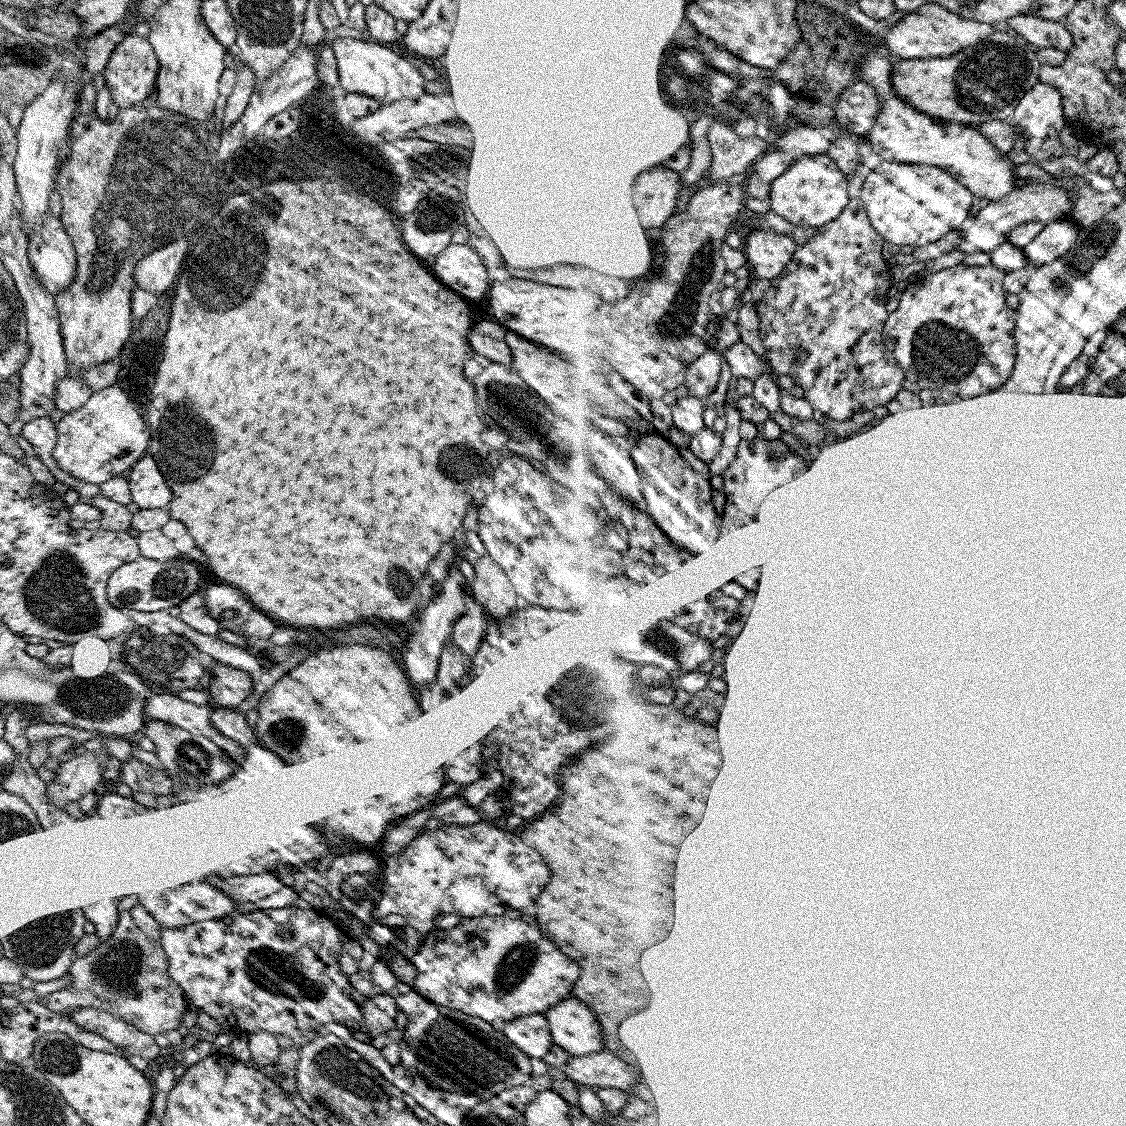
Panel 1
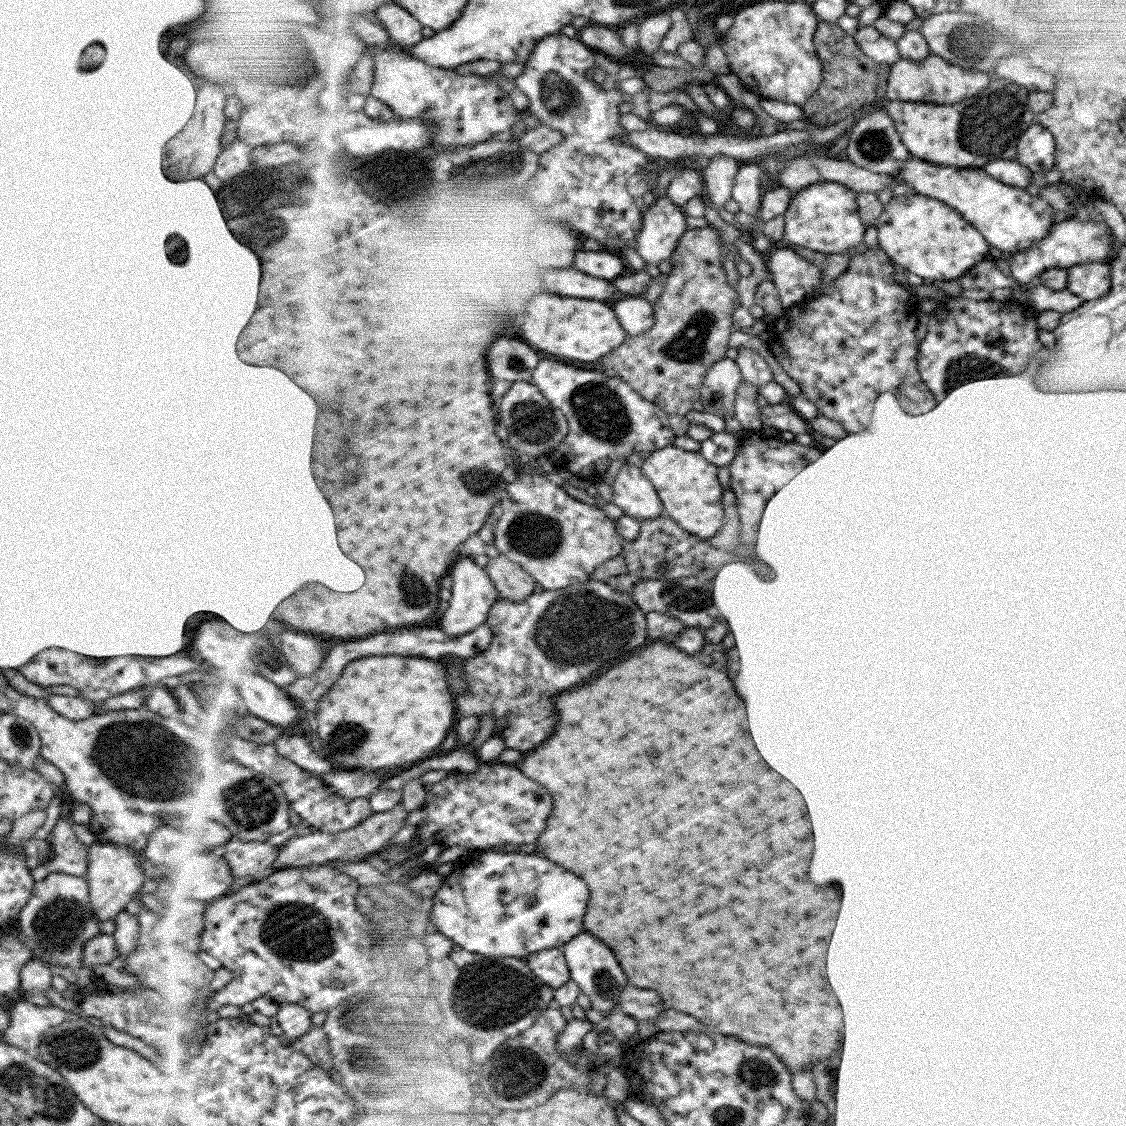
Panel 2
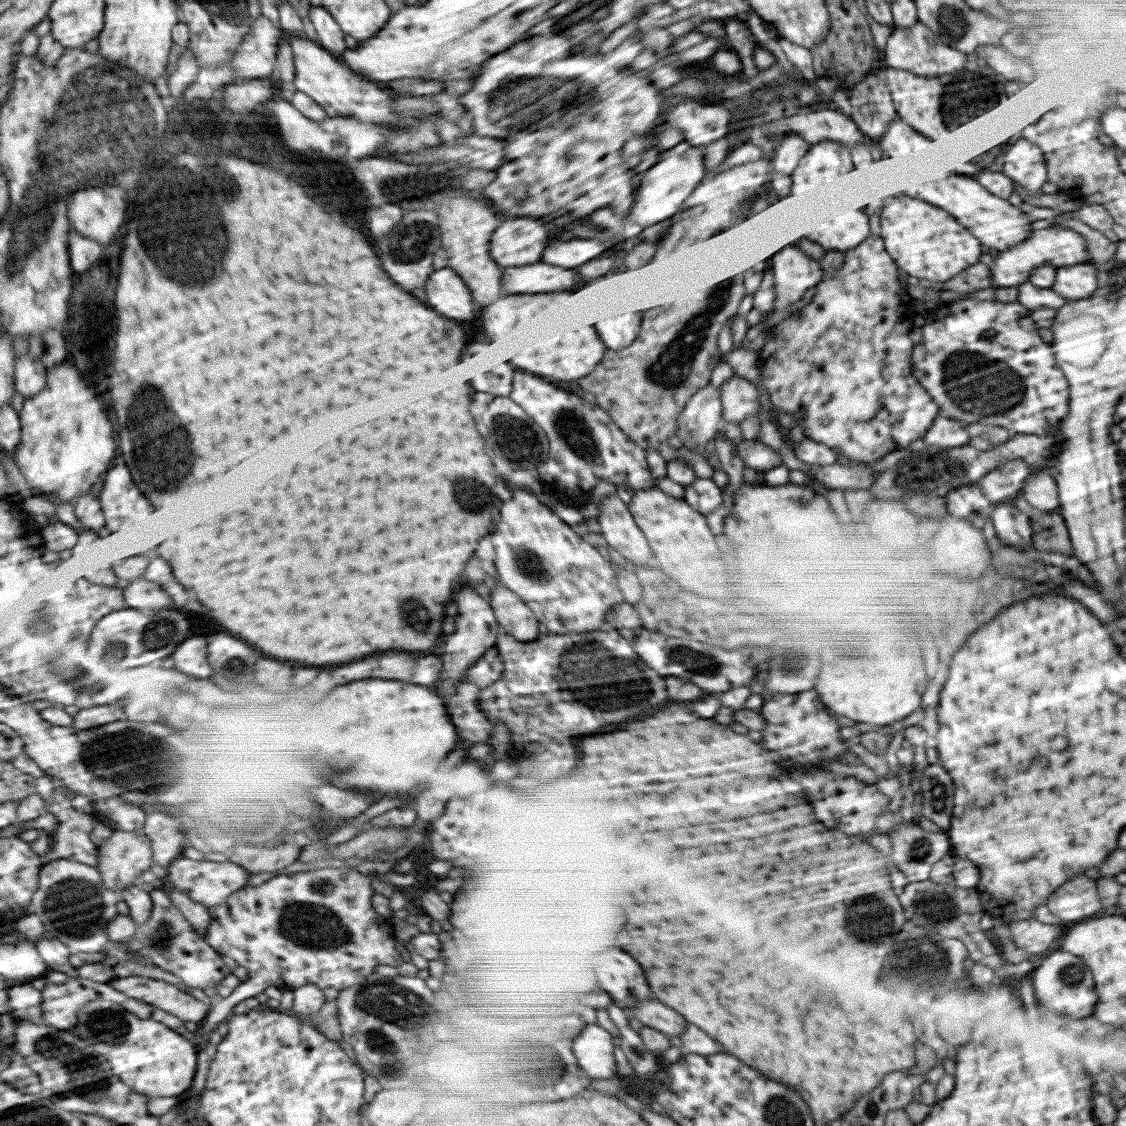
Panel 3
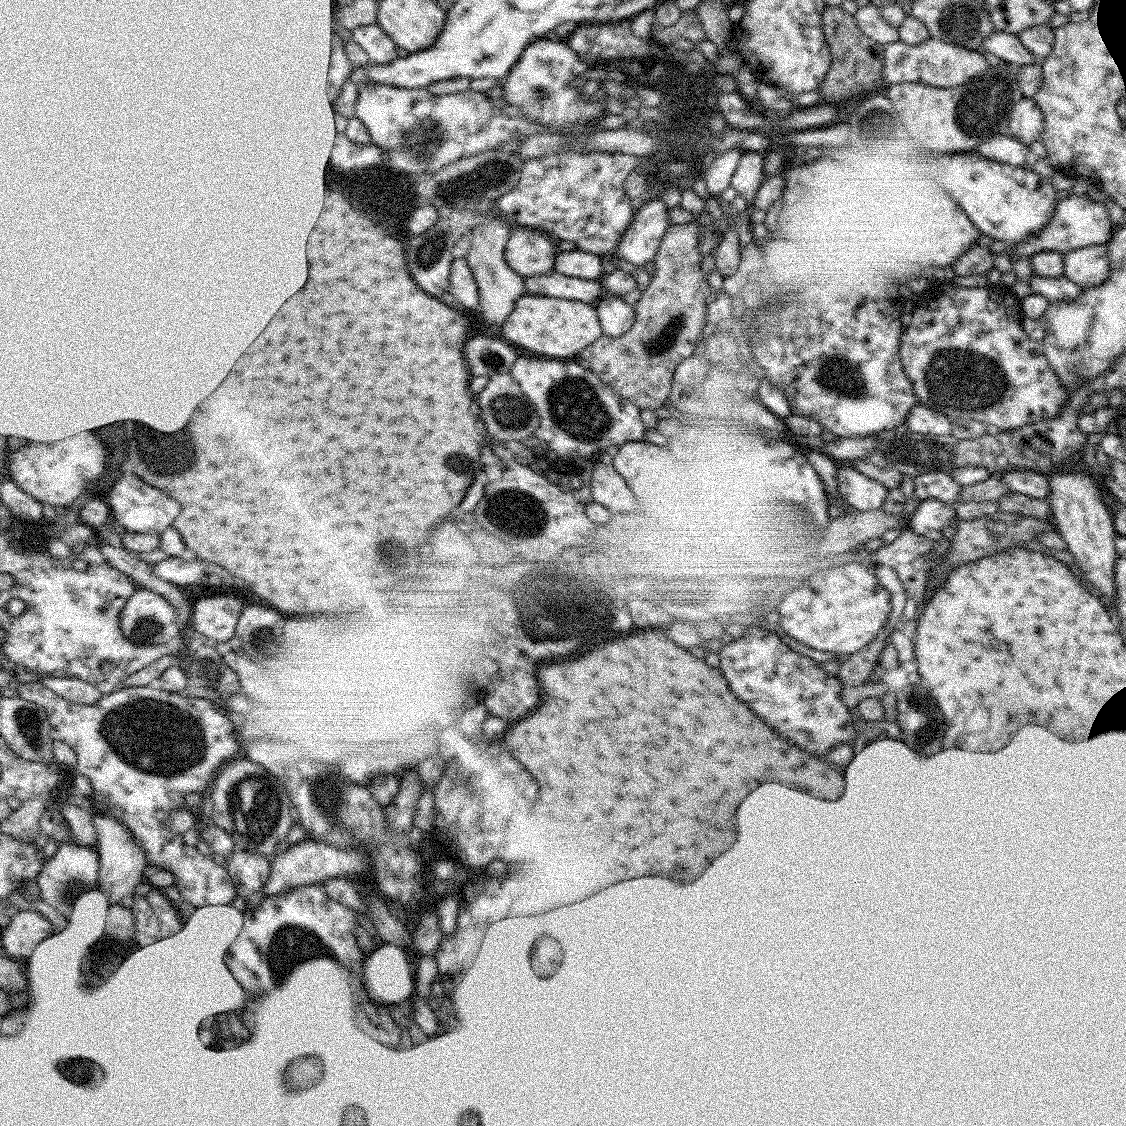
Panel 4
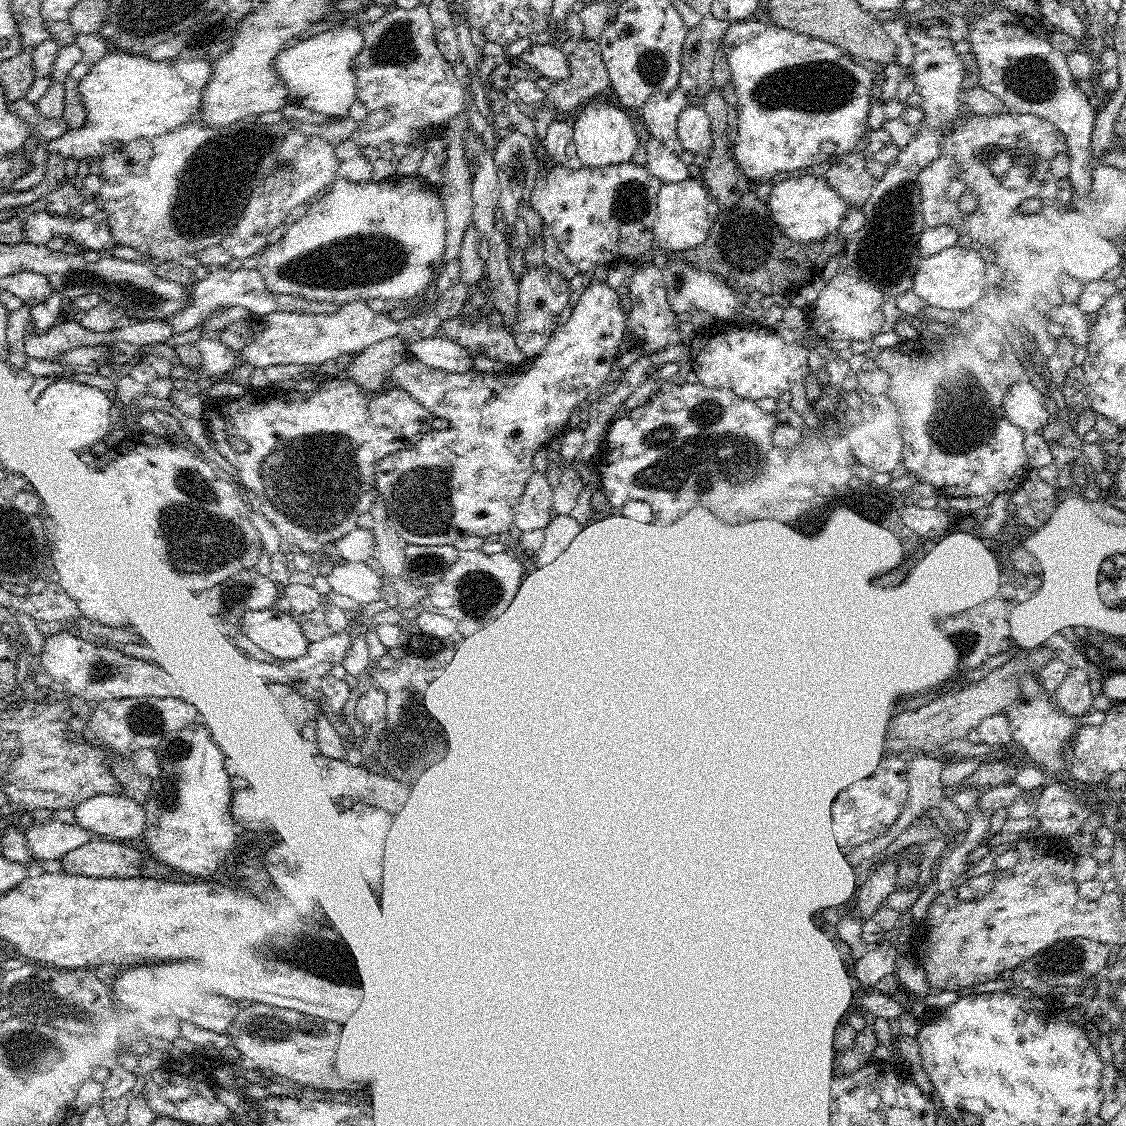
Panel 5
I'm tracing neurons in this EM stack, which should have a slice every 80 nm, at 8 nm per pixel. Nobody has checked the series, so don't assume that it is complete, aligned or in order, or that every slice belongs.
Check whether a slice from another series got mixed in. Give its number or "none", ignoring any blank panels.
5

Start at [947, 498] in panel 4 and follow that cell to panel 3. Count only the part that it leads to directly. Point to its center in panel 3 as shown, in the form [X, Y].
[969, 502]

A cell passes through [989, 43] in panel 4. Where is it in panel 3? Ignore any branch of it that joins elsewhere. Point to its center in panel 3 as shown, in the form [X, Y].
[1014, 69]

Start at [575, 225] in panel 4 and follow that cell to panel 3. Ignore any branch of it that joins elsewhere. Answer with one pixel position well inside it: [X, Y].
[576, 127]

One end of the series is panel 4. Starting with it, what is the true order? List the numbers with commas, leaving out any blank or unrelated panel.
4, 2, 3, 1

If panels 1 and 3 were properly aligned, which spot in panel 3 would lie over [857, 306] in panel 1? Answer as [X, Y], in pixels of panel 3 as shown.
[877, 335]

